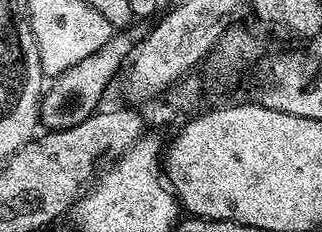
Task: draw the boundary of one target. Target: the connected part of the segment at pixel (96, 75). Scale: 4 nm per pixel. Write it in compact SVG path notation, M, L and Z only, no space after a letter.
M125 30L118 31L103 47L91 58L85 58L75 66L71 66L65 72L60 72L48 85L47 91L41 97L41 119L40 123L46 129L56 130L58 128L70 128L79 126L83 118L98 111L102 107L101 99L109 88L109 83L117 76L121 67L126 67L131 53L135 48L135 40L129 37L130 33Z

